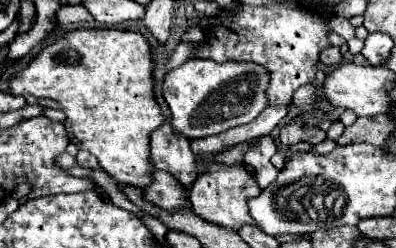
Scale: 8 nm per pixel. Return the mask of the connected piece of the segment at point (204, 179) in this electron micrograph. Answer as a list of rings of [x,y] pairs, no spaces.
[[[200,154],[198,156],[200,162],[208,162],[208,164],[202,164],[206,170],[202,170],[202,174],[198,174],[194,186],[190,188],[192,210],[202,220],[216,222],[216,224],[228,226],[228,228],[238,232],[244,224],[254,224],[250,212],[248,212],[246,200],[248,200],[248,196],[260,194],[260,186],[256,184],[256,180],[246,170],[244,164],[240,164],[240,166],[226,166],[222,162],[214,162],[214,156],[216,154]]]

